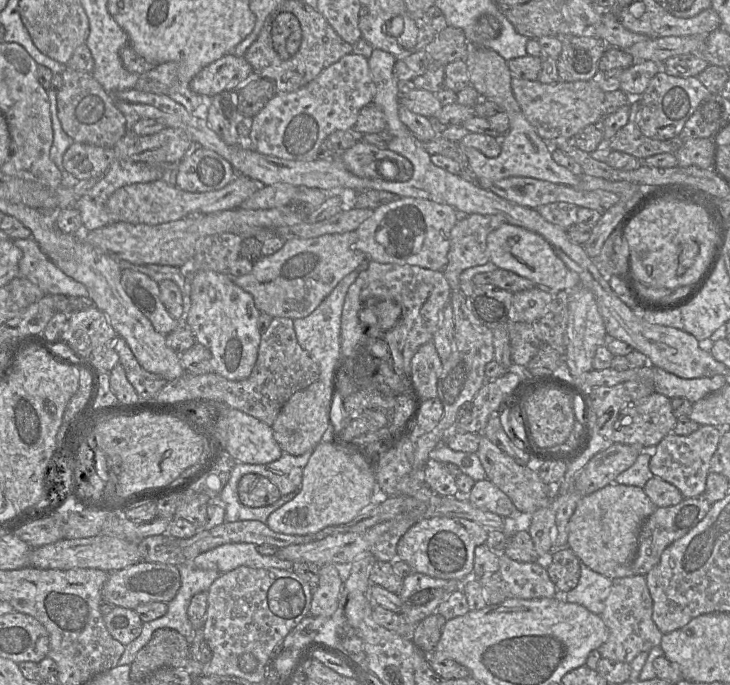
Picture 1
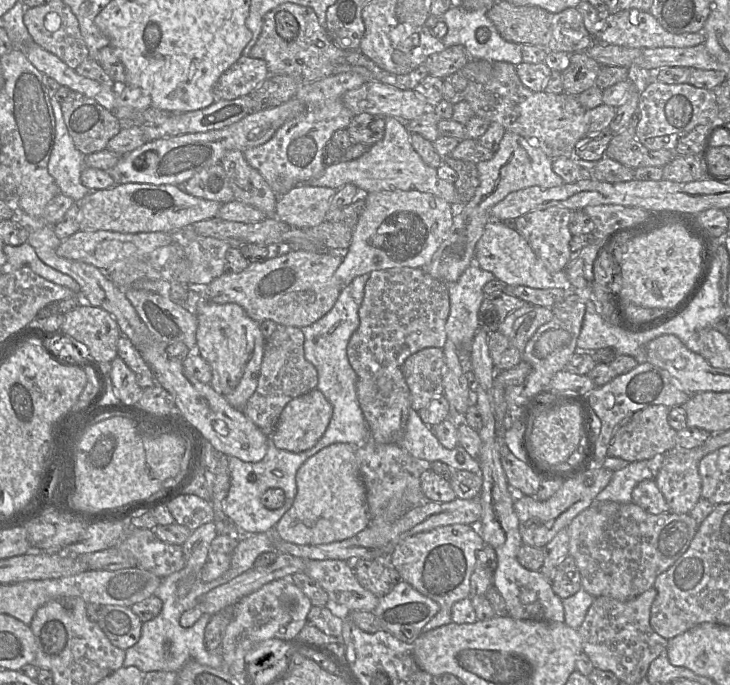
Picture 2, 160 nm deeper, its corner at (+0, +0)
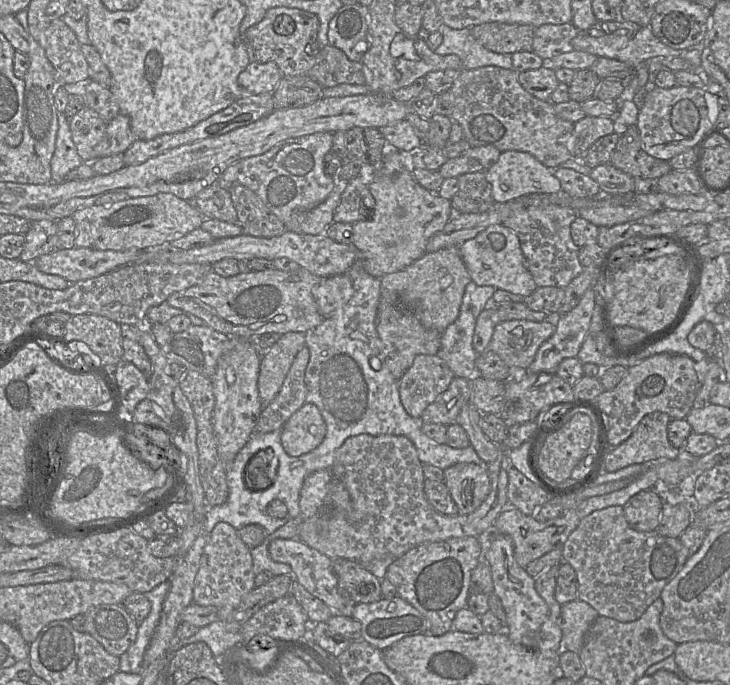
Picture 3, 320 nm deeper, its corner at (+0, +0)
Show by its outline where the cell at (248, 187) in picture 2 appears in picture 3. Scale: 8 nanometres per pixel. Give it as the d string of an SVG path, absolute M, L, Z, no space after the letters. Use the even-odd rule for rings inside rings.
M240 184L233 185L228 191L243 234L272 238L286 231L285 224L265 206L255 192Z

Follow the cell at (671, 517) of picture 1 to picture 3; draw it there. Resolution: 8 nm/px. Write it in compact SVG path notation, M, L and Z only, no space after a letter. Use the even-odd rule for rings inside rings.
M622 506L596 510L581 519L562 546L562 555L563 562L570 564L576 572L578 599L593 607L600 616L619 622L639 619L661 597L663 588L689 557L679 538L632 528Z

